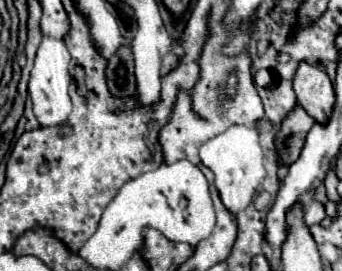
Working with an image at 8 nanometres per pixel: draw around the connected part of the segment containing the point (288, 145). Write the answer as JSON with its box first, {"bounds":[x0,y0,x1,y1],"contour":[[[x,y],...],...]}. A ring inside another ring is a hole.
{"bounds":[274,105,314,167],"contour":[[[296,105],[288,113],[288,117],[282,121],[282,127],[274,139],[280,165],[290,167],[300,157],[300,151],[304,147],[306,135],[312,129],[312,125],[314,125],[314,119],[300,105]]]}

